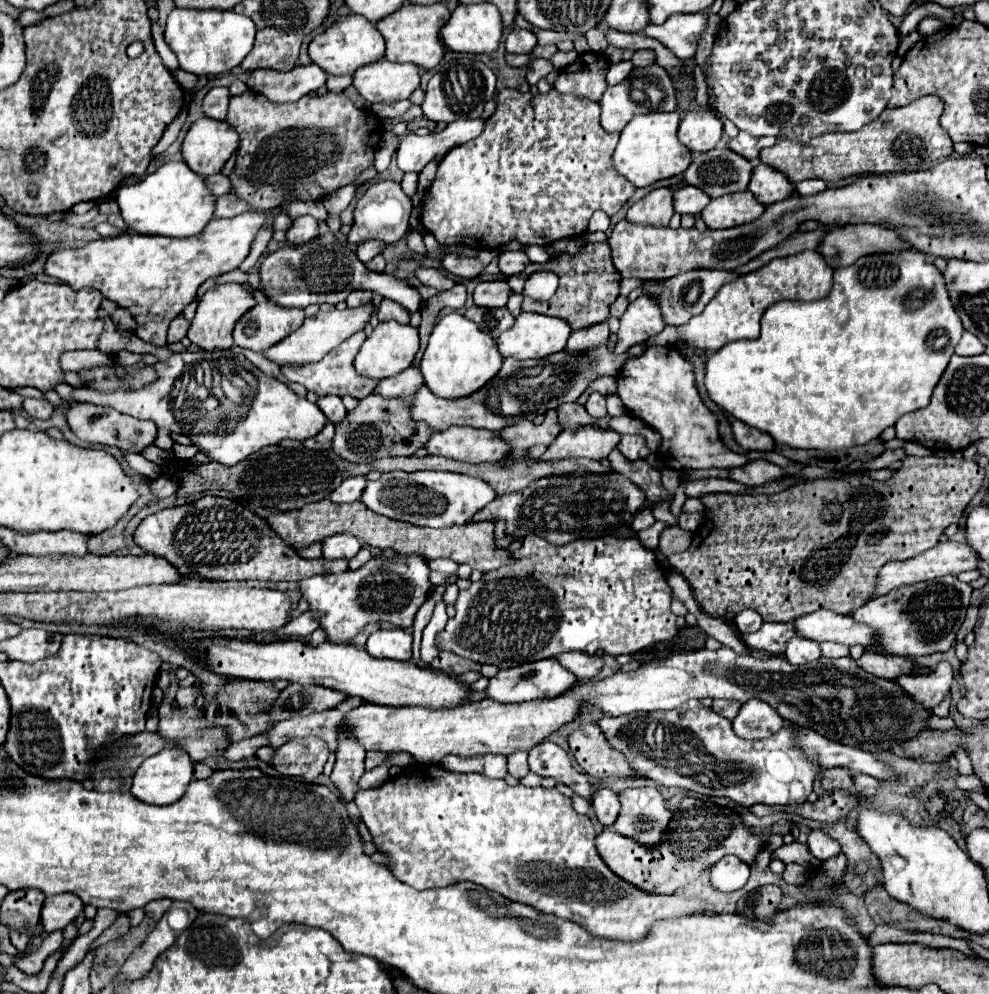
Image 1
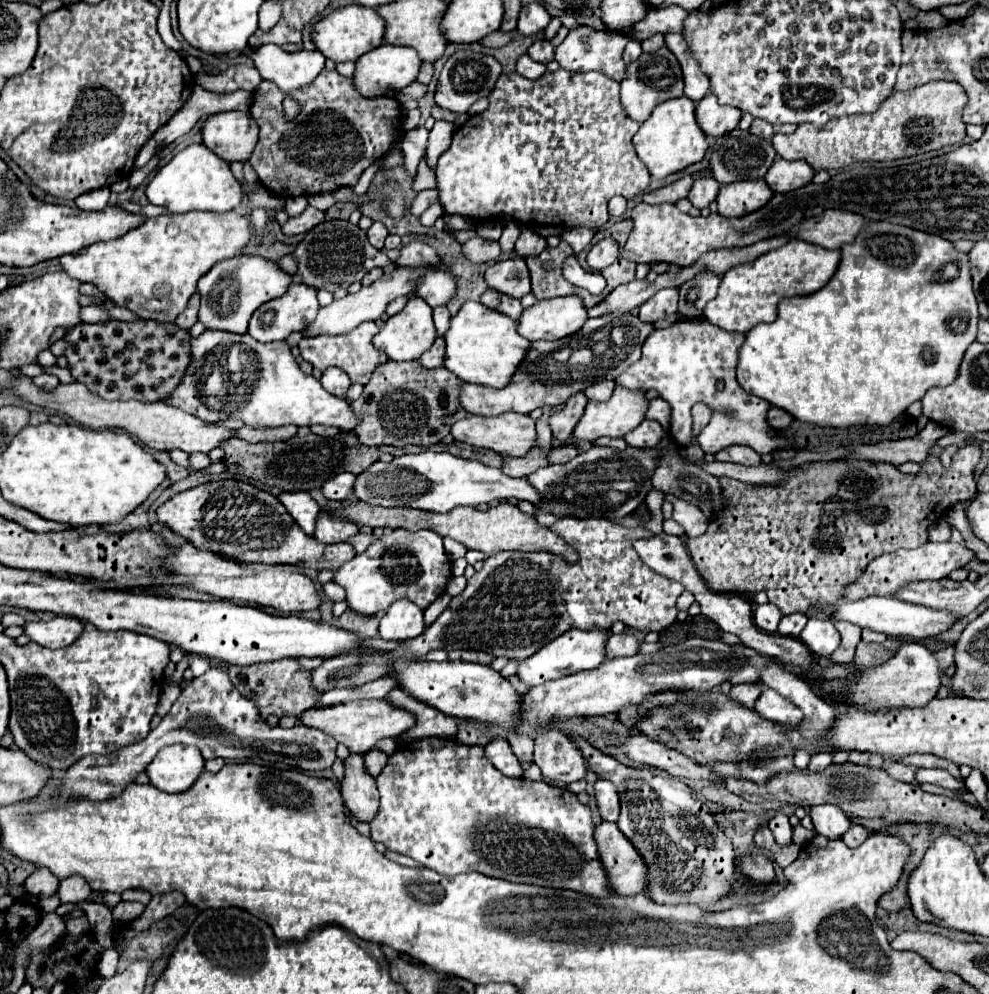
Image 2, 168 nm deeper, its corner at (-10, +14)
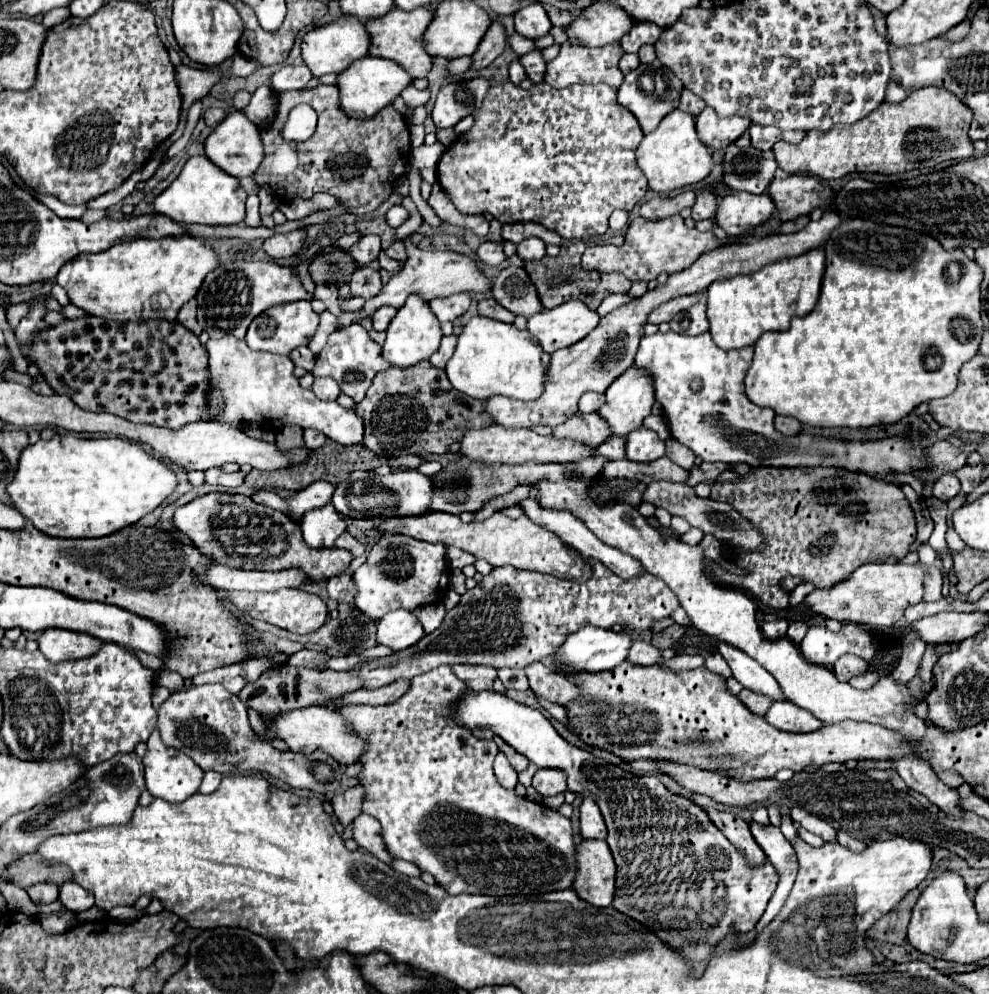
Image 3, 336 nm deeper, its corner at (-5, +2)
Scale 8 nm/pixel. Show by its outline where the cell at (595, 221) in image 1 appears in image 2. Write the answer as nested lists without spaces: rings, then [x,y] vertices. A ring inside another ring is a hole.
[[[615,196],[615,198],[609,200],[609,214],[611,216],[619,218],[619,216],[625,214],[625,210],[627,210],[627,200],[623,196]]]

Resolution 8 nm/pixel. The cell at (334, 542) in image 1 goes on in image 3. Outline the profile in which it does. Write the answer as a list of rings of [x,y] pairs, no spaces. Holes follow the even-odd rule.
[[[322,506],[322,510],[310,510],[300,522],[304,542],[312,548],[332,548],[336,538],[346,532],[344,518],[334,506]]]

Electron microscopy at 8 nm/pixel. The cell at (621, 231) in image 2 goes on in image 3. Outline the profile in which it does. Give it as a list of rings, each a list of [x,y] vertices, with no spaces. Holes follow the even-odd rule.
[[[614,236],[610,240],[602,240],[596,238],[592,242],[566,242],[560,248],[560,254],[556,258],[552,256],[544,256],[540,262],[526,262],[524,270],[528,272],[530,280],[534,282],[536,290],[538,290],[538,298],[542,302],[542,308],[556,308],[558,304],[570,302],[570,300],[582,300],[590,310],[596,310],[600,306],[600,302],[604,300],[604,296],[612,294],[612,292],[628,292],[630,288],[630,280],[622,274],[596,274],[596,272],[584,272],[580,266],[580,258],[584,254],[586,244],[598,244],[598,242],[606,242],[606,244],[622,244],[624,236]],[[586,290],[592,290],[592,296],[586,296]]]

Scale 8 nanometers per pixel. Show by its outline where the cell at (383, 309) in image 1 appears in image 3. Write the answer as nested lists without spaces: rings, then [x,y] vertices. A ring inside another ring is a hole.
[[[382,306],[382,308],[378,310],[378,314],[374,314],[374,320],[372,320],[374,330],[386,330],[386,328],[388,328],[388,324],[392,322],[392,318],[394,318],[394,316],[396,316],[396,308]]]

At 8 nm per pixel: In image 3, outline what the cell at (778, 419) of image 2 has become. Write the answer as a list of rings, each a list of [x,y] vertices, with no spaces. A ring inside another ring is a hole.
[[[776,416],[774,418],[774,428],[784,434],[784,436],[794,436],[800,432],[800,422],[796,418],[788,418],[788,416]]]

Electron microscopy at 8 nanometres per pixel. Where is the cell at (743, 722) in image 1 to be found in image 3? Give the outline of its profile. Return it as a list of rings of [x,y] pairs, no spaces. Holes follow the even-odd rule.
[[[788,700],[772,702],[772,706],[764,714],[764,720],[784,732],[812,732],[812,730],[818,730],[820,726],[824,726],[808,710],[802,710]]]

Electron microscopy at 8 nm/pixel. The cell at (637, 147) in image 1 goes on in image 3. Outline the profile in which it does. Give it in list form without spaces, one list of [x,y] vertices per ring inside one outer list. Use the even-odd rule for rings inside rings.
[[[674,110],[662,118],[658,128],[644,136],[640,146],[636,148],[638,168],[648,178],[648,186],[654,192],[670,192],[688,184],[696,184],[704,180],[712,170],[712,154],[698,140],[694,128],[694,116],[682,110]]]

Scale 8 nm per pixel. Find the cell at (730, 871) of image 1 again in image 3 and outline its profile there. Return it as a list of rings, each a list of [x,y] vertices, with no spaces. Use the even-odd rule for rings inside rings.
[[[752,822],[750,830],[752,830],[754,840],[764,850],[766,858],[770,860],[770,864],[776,868],[776,872],[780,876],[778,888],[776,888],[776,892],[768,903],[768,912],[764,912],[764,916],[756,924],[757,934],[759,934],[772,918],[778,916],[780,908],[786,904],[786,898],[792,890],[794,878],[796,878],[796,872],[798,872],[798,862],[796,862],[796,854],[794,854],[792,844],[782,836],[780,828],[760,826],[760,824]]]

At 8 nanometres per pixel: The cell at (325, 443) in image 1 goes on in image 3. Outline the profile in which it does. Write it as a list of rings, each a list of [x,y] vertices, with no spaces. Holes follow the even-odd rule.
[[[304,430],[304,444],[310,448],[310,450],[316,450],[320,446],[326,444],[326,436],[316,432],[316,430]]]

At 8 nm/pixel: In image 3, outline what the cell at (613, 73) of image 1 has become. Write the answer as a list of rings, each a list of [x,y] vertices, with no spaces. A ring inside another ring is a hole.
[[[624,54],[624,56],[620,58],[620,70],[622,70],[622,74],[632,72],[634,68],[638,68],[638,64],[640,64],[638,54]]]

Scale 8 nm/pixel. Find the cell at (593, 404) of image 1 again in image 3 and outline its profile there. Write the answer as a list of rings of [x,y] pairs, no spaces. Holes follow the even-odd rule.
[[[586,392],[582,398],[580,398],[580,412],[596,412],[602,404],[606,402],[604,394],[598,394],[598,392]]]

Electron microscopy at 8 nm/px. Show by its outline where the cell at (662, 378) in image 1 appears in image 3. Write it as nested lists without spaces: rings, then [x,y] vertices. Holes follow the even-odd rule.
[[[656,332],[652,336],[644,336],[640,340],[640,348],[634,360],[634,368],[644,370],[652,378],[656,402],[662,404],[664,416],[670,426],[672,438],[688,446],[702,462],[730,462],[738,464],[744,462],[748,466],[792,466],[792,468],[804,468],[804,466],[838,466],[852,472],[864,472],[872,478],[884,478],[886,472],[912,472],[922,466],[924,460],[924,448],[922,446],[910,446],[902,438],[886,438],[878,442],[844,442],[834,438],[818,440],[810,434],[800,436],[782,436],[774,430],[774,410],[760,408],[752,404],[744,394],[744,376],[750,366],[752,348],[738,348],[738,350],[722,350],[718,348],[710,334],[704,332],[700,336],[684,336],[676,332]],[[698,378],[702,382],[700,390],[692,390],[692,380]]]

